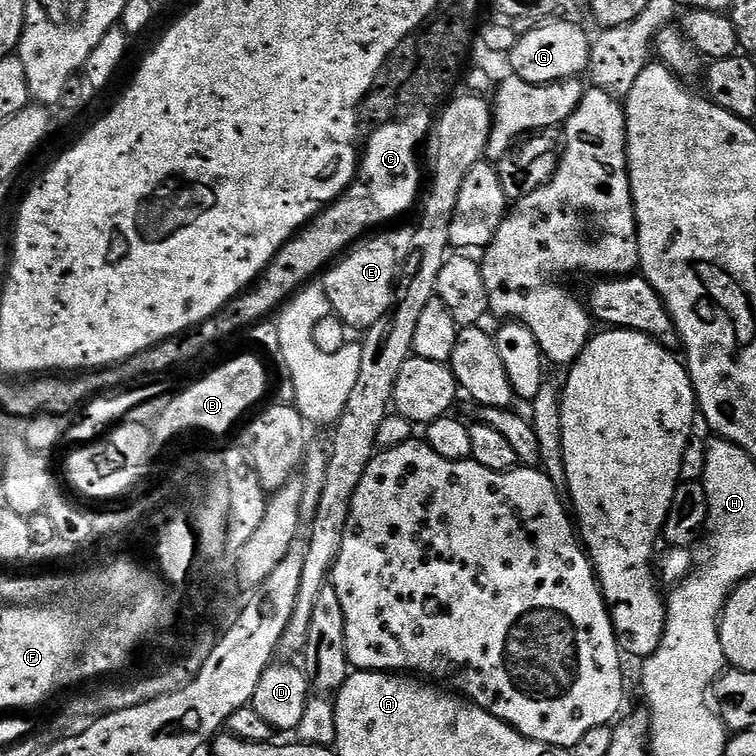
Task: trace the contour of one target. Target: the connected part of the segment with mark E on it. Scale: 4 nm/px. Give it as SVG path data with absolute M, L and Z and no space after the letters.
M365 239L359 246L353 247L347 255L337 259L322 276L322 287L326 298L330 298L332 315L339 318L345 326L352 330L355 328L367 330L374 326L374 322L383 318L391 310L394 303L394 293L398 288L398 260L396 264L395 246L388 240L372 239Z

